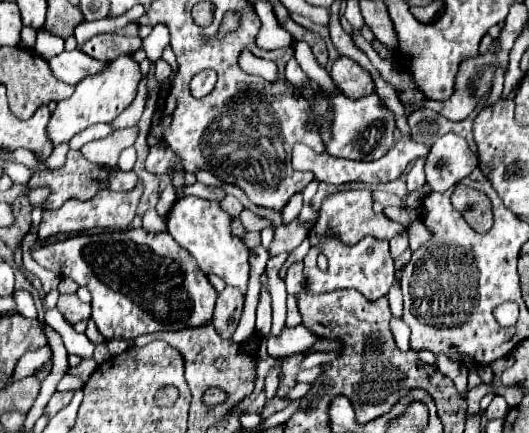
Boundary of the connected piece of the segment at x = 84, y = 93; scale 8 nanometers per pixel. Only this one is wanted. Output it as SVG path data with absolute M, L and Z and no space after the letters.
M123 56L123 58L117 58L115 62L111 62L111 70L105 70L99 76L91 76L91 78L85 78L83 82L79 82L75 86L75 92L71 98L57 102L57 108L51 114L51 120L47 124L47 138L51 140L53 148L63 142L69 142L77 132L85 130L87 126L111 122L113 118L117 118L133 102L139 80L141 80L139 64L133 62L131 56Z

